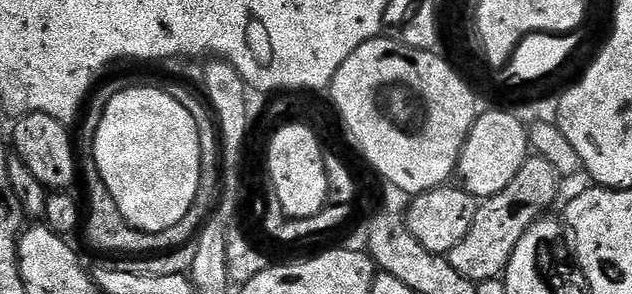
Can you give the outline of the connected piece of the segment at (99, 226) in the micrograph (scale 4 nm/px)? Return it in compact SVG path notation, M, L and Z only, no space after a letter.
M80 123L76 131L76 147L79 152L86 151L86 155L79 154L76 159L76 167L80 172L80 179L86 182L86 195L90 198L90 212L84 215L84 231L86 227L86 239L98 251L110 251L114 247L116 233L118 233L118 251L122 257L145 257L148 255L160 255L164 251L174 251L178 247L182 247L191 242L199 234L200 228L203 226L203 216L198 213L191 213L184 217L184 221L180 221L172 229L164 229L164 233L144 233L135 227L129 227L124 221L124 217L120 213L120 209L116 205L116 201L112 197L112 193L108 193L108 185L104 185L104 181L98 172L98 166L94 164L93 152L94 138L96 137L96 129L98 127L90 127L90 123Z

